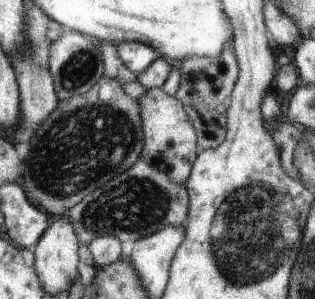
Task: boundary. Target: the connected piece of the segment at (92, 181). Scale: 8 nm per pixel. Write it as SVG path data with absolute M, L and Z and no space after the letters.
M102 76L95 87L87 93L58 100L56 108L34 130L30 150L24 154L22 160L21 178L24 178L22 184L24 184L25 196L36 207L44 210L51 219L64 217L68 210L84 196L106 184L111 178L124 172L130 164L139 160L143 142L138 101L132 100L116 80Z

